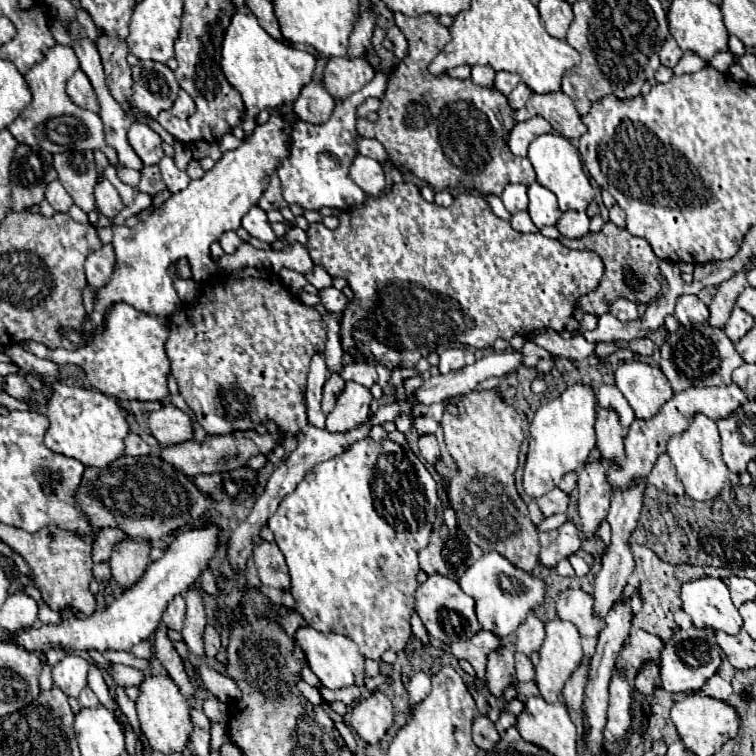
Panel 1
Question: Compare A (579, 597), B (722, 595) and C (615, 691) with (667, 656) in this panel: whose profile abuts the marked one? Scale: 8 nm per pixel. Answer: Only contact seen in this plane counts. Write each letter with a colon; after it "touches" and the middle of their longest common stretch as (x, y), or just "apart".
A: apart
B: touches (704, 628)
C: apart

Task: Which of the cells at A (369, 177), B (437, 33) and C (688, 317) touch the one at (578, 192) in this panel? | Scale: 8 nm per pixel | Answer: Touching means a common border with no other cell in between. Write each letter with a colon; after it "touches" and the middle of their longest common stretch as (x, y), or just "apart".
A: apart
B: touches (533, 168)
C: apart

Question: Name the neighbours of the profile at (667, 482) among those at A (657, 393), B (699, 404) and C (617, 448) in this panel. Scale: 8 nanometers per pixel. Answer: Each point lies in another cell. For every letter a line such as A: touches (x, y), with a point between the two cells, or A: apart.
A: apart
B: touches (653, 465)
C: apart

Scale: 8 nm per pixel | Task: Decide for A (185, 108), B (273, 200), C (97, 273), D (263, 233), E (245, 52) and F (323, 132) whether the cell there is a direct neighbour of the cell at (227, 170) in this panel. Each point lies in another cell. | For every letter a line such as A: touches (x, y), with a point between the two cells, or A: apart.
A: apart
B: touches (266, 188)
C: touches (111, 273)
D: touches (246, 213)
E: touches (251, 131)
F: touches (288, 148)

